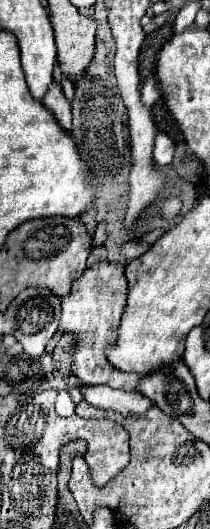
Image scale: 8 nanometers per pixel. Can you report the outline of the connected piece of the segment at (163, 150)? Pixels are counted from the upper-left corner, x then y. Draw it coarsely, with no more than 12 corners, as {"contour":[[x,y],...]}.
{"contour":[[164,133],[154,141],[154,163],[170,165],[174,141]]}

